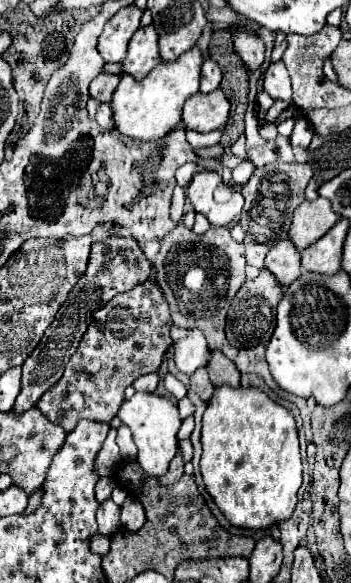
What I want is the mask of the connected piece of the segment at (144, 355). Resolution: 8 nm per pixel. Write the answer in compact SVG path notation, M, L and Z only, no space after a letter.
M145 282L125 294L117 294L109 300L109 306L101 310L101 316L89 324L61 380L39 398L37 408L65 432L71 432L83 418L109 424L123 402L125 388L131 386L135 378L159 370L171 346L169 328L169 306L157 284Z

